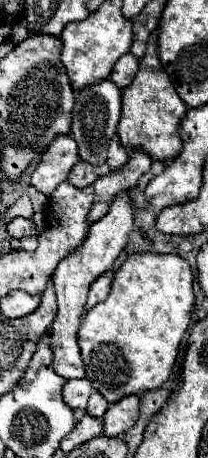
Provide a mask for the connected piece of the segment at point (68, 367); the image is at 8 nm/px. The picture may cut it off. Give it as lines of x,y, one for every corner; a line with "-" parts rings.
122,192
114,198
112,206
110,206
110,212
98,220
96,224
90,226
90,232
88,236
84,238
82,246
72,254
72,256
66,256
56,272
54,272
54,288
56,288
56,296
58,296
58,314
50,326
50,348
54,352
54,370
66,378
66,380
72,380
72,378
84,378
84,364
82,364
82,358
80,358
80,348
78,348
78,342
76,342
76,334
78,334
78,328
80,328
80,320
86,312
86,296
88,296
88,290
90,290
90,284
102,276
104,272
108,272
114,264
114,260
118,258
118,254
124,250
128,238
130,238
130,230
132,230
132,224
134,224
134,212
132,212
132,200
130,200
130,194
128,192

